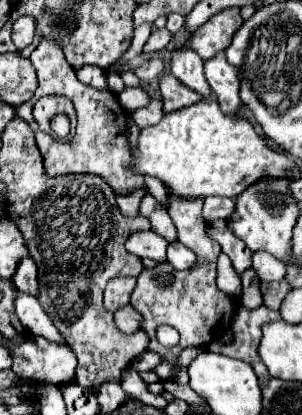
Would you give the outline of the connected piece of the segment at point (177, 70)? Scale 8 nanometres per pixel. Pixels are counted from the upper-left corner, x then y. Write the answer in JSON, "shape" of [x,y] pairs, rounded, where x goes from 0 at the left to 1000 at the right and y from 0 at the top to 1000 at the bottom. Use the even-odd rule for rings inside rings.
{"shape":[[[609,111],[570,125],[563,173],[629,217],[669,227],[675,241],[702,241],[702,217],[675,188],[675,159],[662,135],[649,135],[649,125],[623,125],[623,116]]]}

